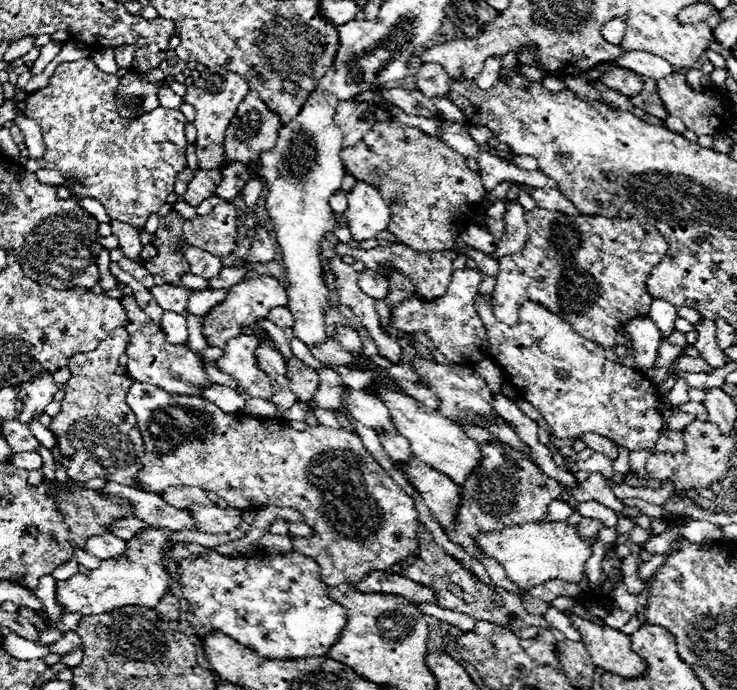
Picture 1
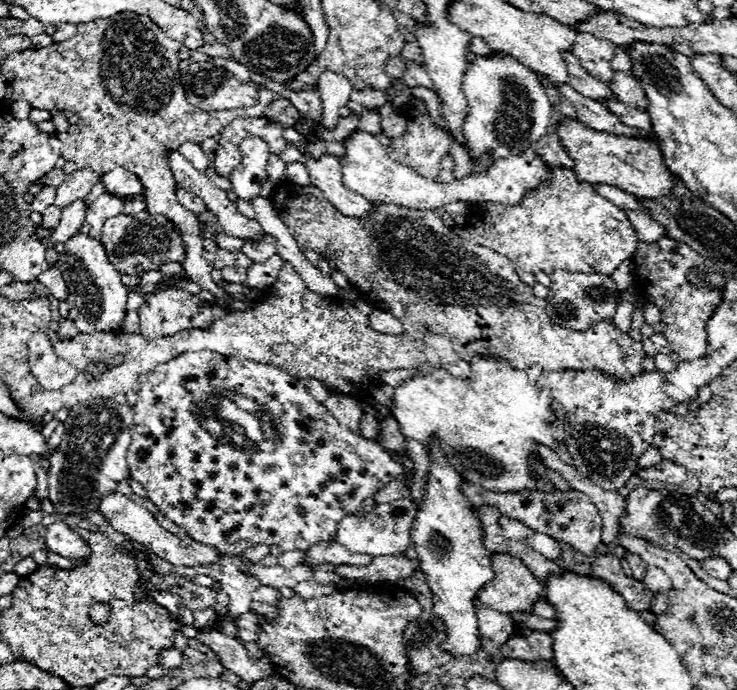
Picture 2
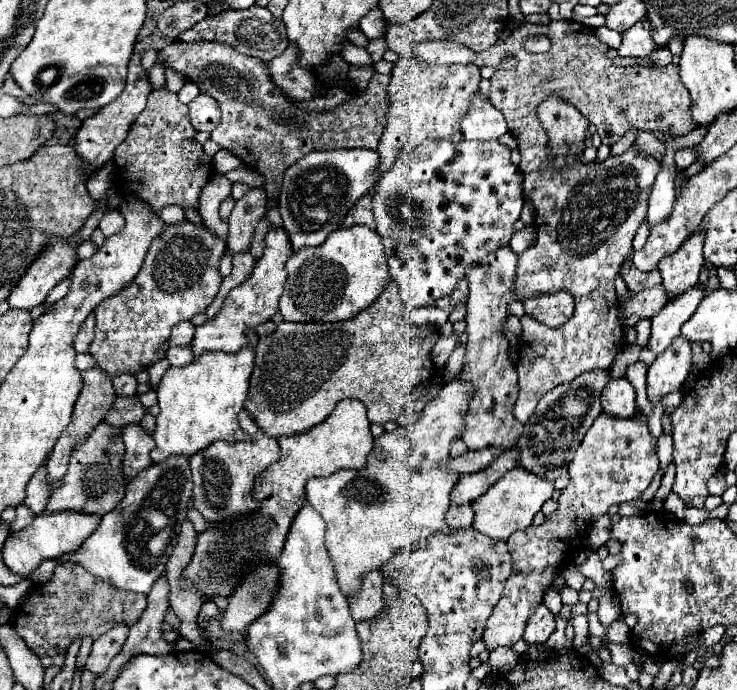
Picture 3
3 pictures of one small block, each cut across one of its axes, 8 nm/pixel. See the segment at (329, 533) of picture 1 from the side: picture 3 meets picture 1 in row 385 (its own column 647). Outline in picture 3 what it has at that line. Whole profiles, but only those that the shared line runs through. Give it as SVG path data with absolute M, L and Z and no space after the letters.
M638 132L636 144L640 144L640 148L646 150L648 154L660 154L660 156L664 156L664 152L666 152L664 142L658 136L654 136L652 132Z

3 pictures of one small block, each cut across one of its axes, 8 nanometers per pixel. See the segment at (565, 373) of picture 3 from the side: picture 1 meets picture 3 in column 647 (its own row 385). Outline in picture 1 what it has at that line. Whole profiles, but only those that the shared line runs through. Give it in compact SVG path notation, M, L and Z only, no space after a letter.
M124 296L122 306L126 306L130 322L126 324L126 330L130 334L130 344L128 344L128 362L126 362L126 372L134 382L148 382L158 388L164 388L170 394L188 394L188 396L200 396L200 388L210 386L210 378L204 372L204 362L196 358L196 354L188 346L174 346L166 342L166 334L162 328L158 328L136 304L134 296Z

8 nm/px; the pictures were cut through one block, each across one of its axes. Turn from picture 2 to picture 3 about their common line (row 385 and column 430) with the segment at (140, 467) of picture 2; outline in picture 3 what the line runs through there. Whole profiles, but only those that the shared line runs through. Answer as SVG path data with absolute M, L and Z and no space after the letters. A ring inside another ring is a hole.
M436 140L416 146L414 152L406 156L398 156L392 170L404 172L386 172L394 178L392 188L384 188L384 178L380 178L374 186L372 196L372 212L376 218L376 232L382 236L382 244L386 250L386 260L390 268L390 276L398 284L398 296L408 310L420 306L432 306L440 296L450 294L460 278L466 276L466 270L472 262L484 258L484 254L496 250L500 244L508 244L514 234L512 224L520 218L524 198L522 198L522 180L524 174L518 166L510 162L510 148L502 146L498 140L488 142L468 142L462 140L458 144ZM406 196L420 212L420 226L404 228L394 218L392 208L396 208L396 198Z

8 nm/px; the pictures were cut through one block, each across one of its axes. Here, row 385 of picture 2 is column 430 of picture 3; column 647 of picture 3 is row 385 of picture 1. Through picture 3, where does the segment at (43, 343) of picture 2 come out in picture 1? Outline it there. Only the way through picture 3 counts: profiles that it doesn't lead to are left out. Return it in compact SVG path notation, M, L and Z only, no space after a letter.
M124 326L114 328L92 352L74 354L68 368L72 372L66 382L66 396L60 412L52 418L48 430L56 436L62 464L72 480L92 480L114 476L114 482L136 486L136 474L142 470L140 456L144 454L144 440L136 426L136 416L126 404L126 394L132 380L124 374L116 374L120 366L120 354L126 350L130 336Z

